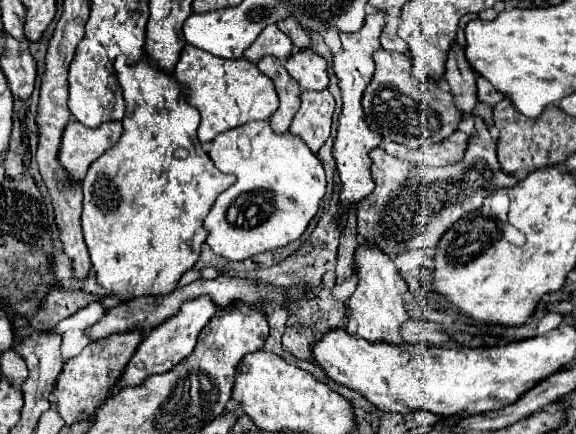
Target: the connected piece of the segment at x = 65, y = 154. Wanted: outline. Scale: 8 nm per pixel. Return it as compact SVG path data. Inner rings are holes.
M72 119L62 135L62 145L58 155L70 179L82 181L90 163L96 161L108 147L116 145L120 135L122 135L120 121L106 121L96 129L88 129L80 121Z

